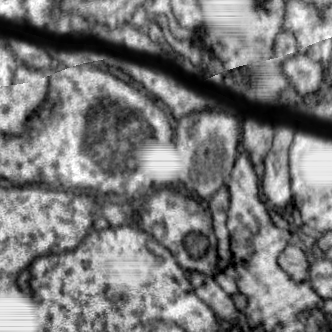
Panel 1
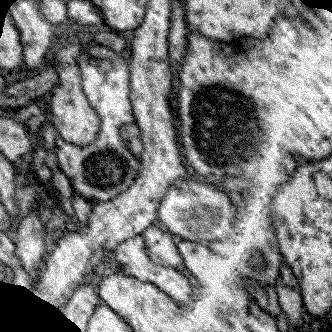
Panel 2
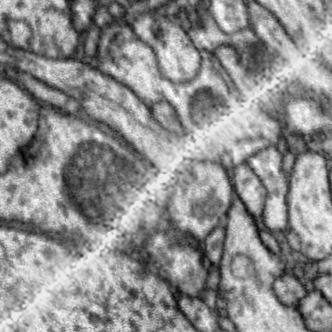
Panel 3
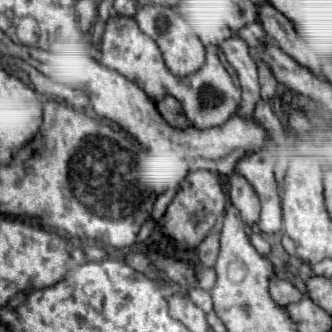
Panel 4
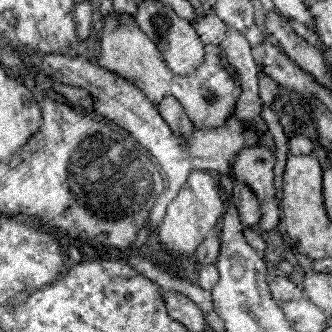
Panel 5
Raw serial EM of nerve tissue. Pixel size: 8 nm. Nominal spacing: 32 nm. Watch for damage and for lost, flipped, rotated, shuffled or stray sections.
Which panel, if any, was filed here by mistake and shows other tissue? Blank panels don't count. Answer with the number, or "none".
none

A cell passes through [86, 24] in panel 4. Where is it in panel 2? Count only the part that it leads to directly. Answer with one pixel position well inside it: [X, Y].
[81, 11]

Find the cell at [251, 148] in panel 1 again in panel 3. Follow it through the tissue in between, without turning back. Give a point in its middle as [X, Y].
[248, 184]

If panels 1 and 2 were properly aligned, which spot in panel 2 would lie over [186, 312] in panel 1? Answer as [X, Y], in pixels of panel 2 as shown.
[319, 287]

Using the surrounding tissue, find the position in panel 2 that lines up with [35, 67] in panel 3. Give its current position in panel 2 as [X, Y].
[161, 4]

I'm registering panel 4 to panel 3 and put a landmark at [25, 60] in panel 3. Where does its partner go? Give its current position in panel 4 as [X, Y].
[30, 54]

